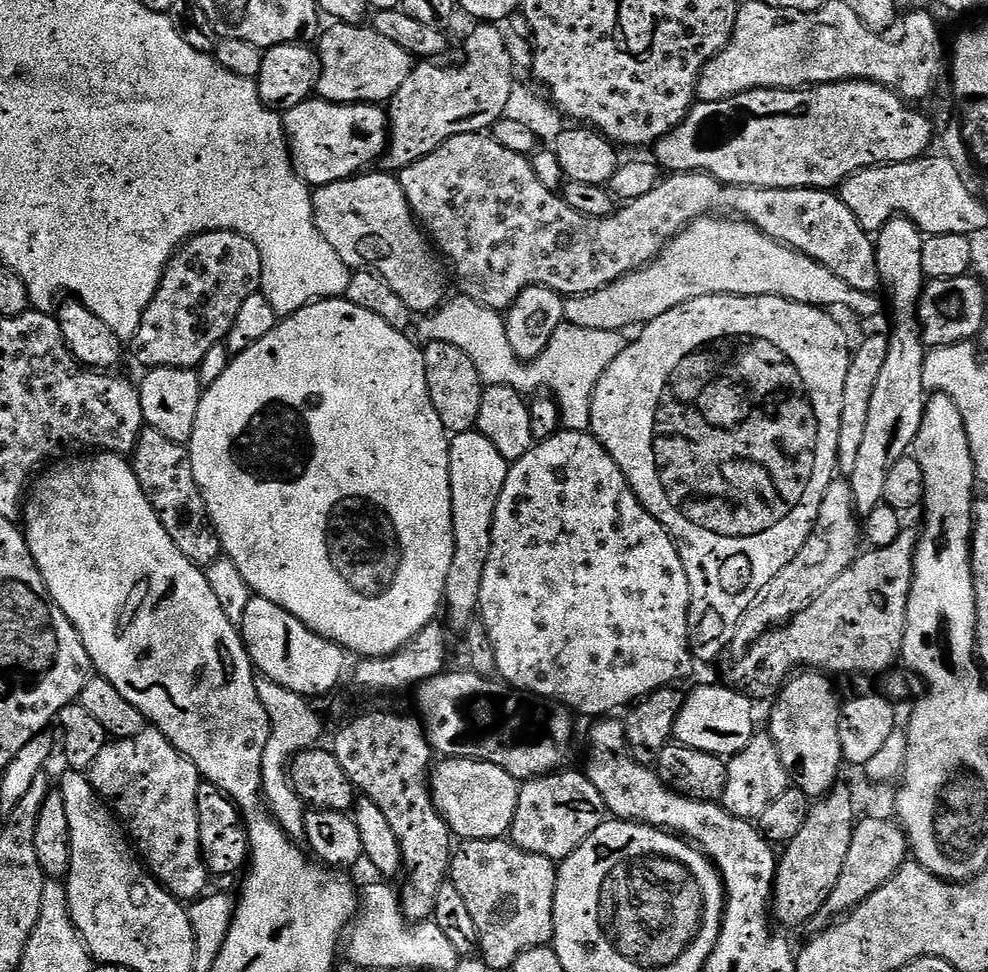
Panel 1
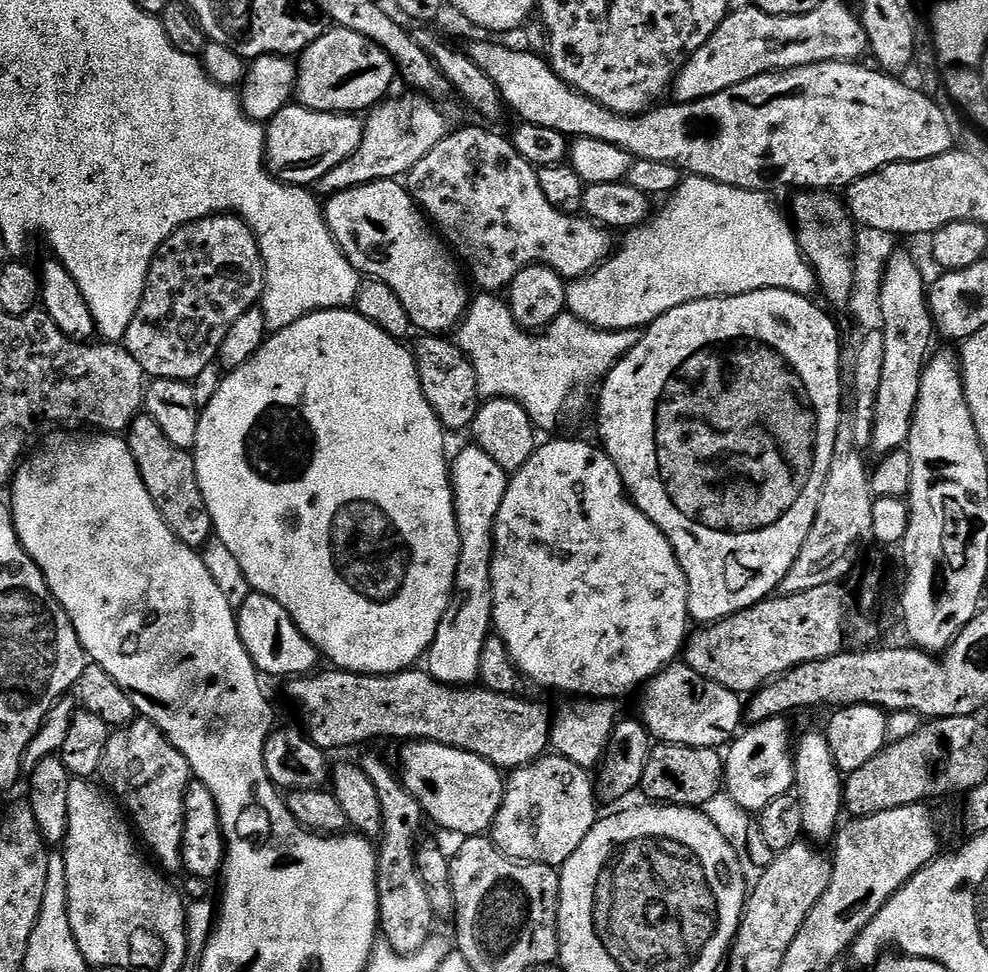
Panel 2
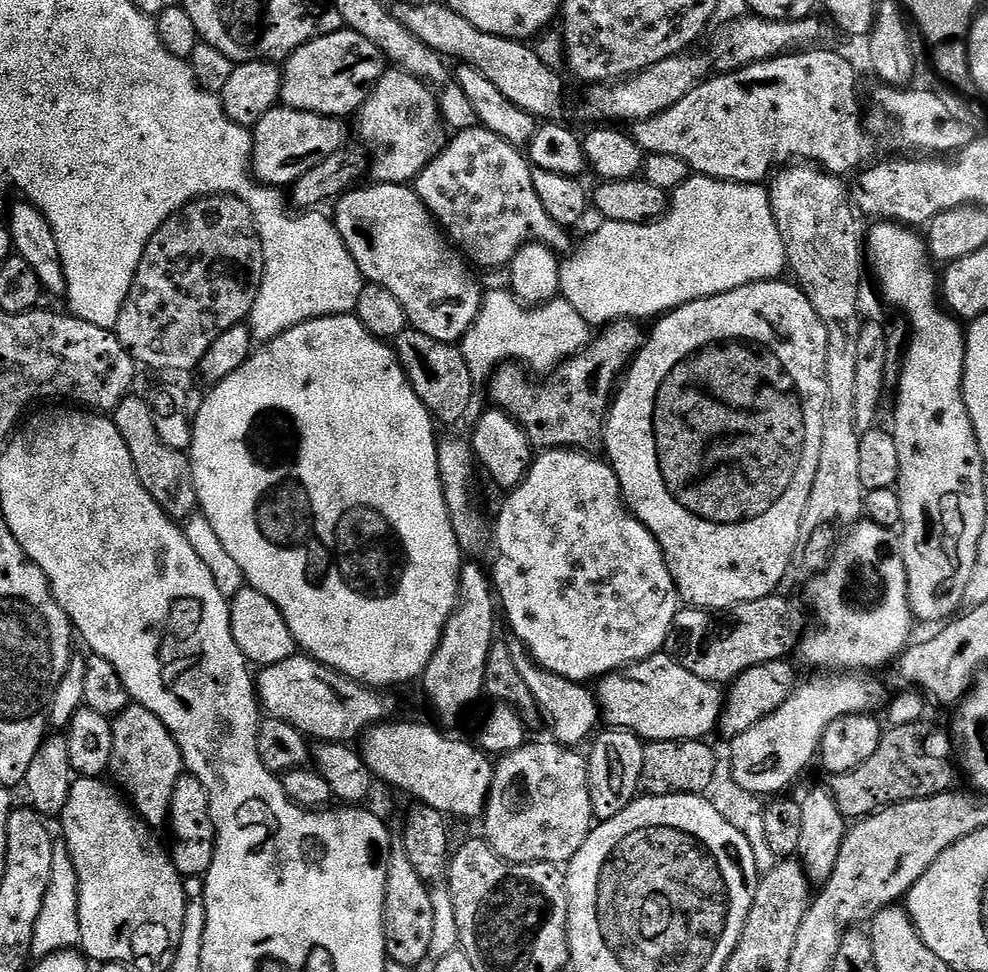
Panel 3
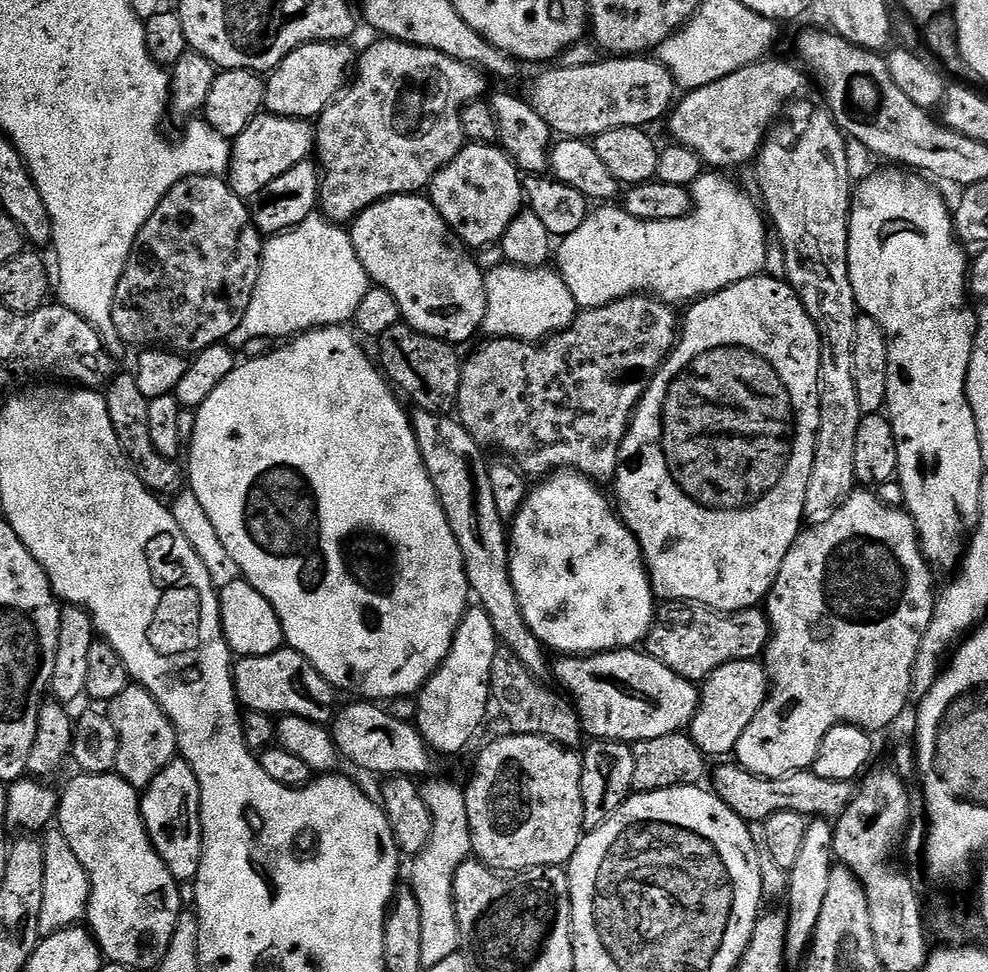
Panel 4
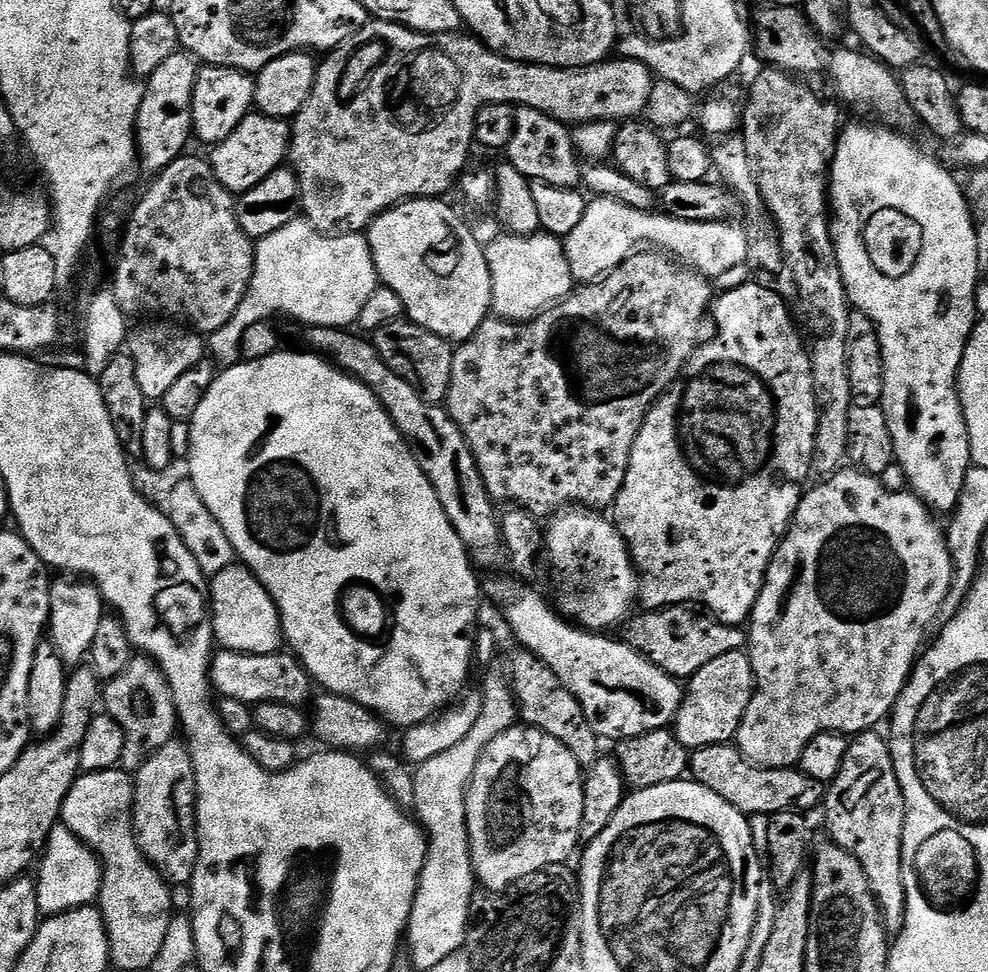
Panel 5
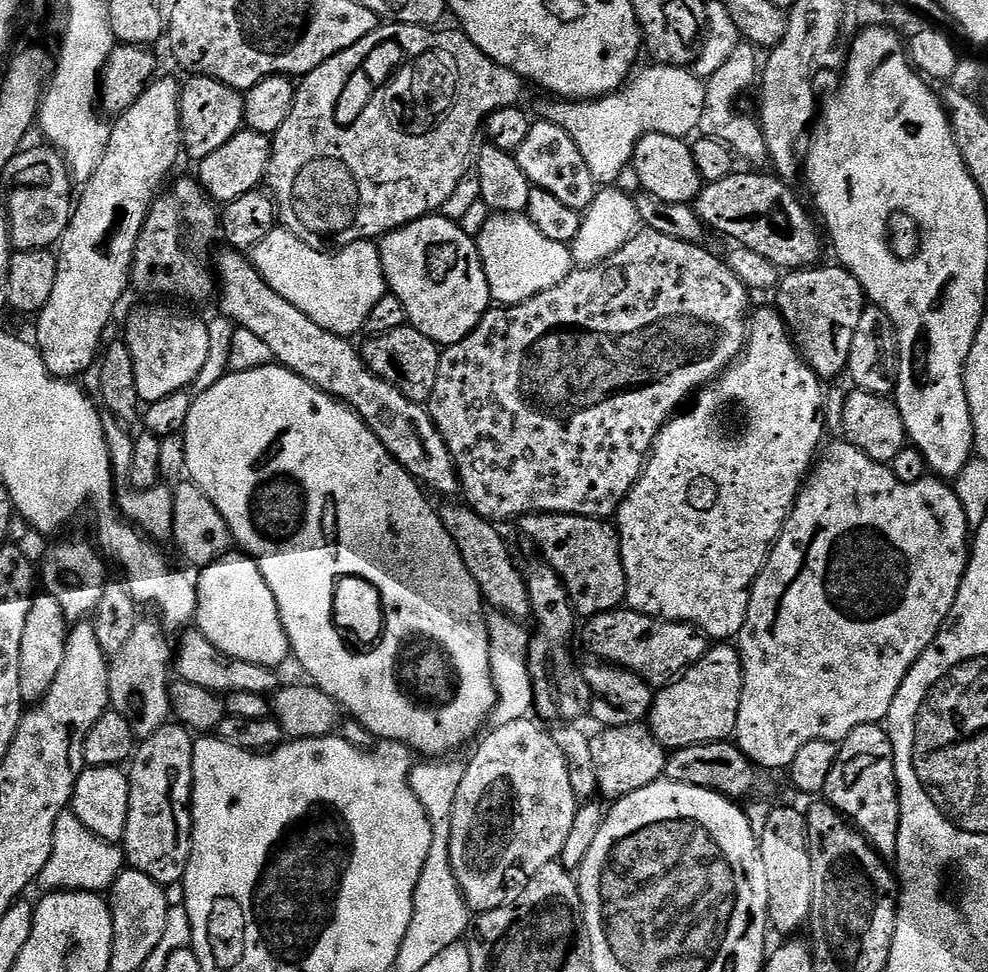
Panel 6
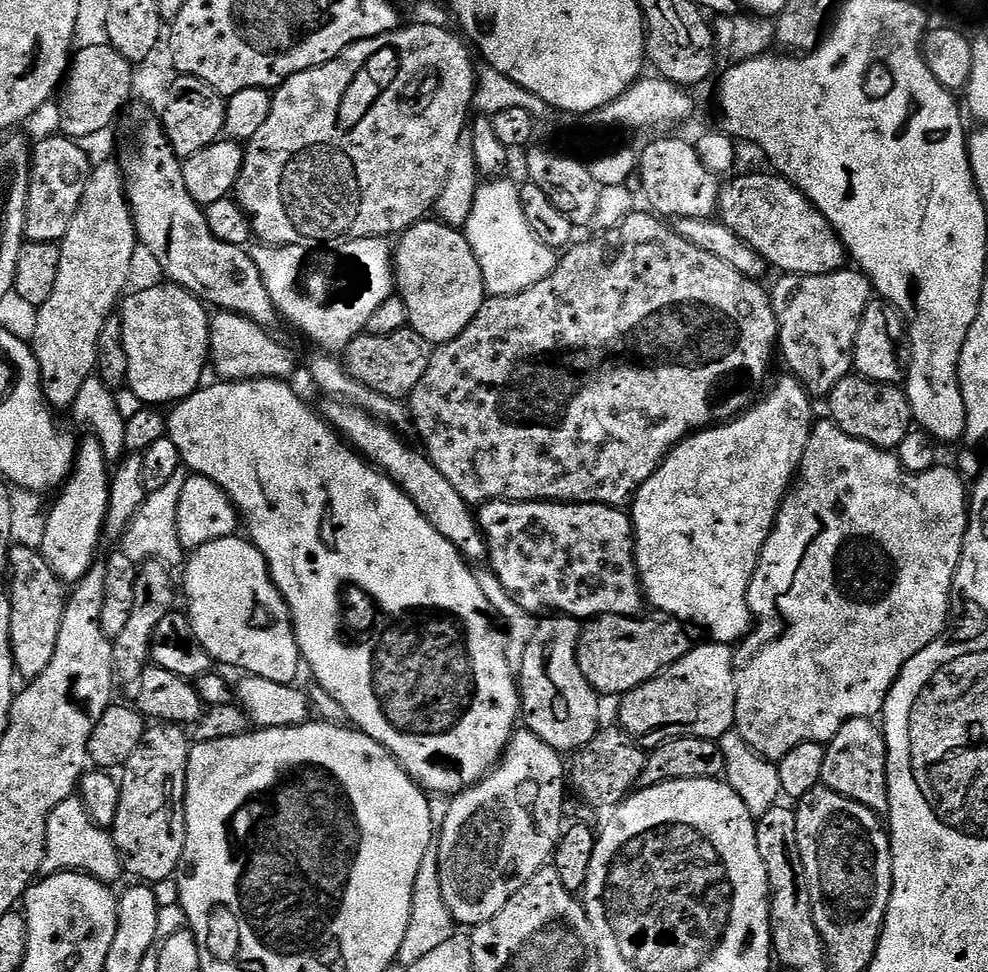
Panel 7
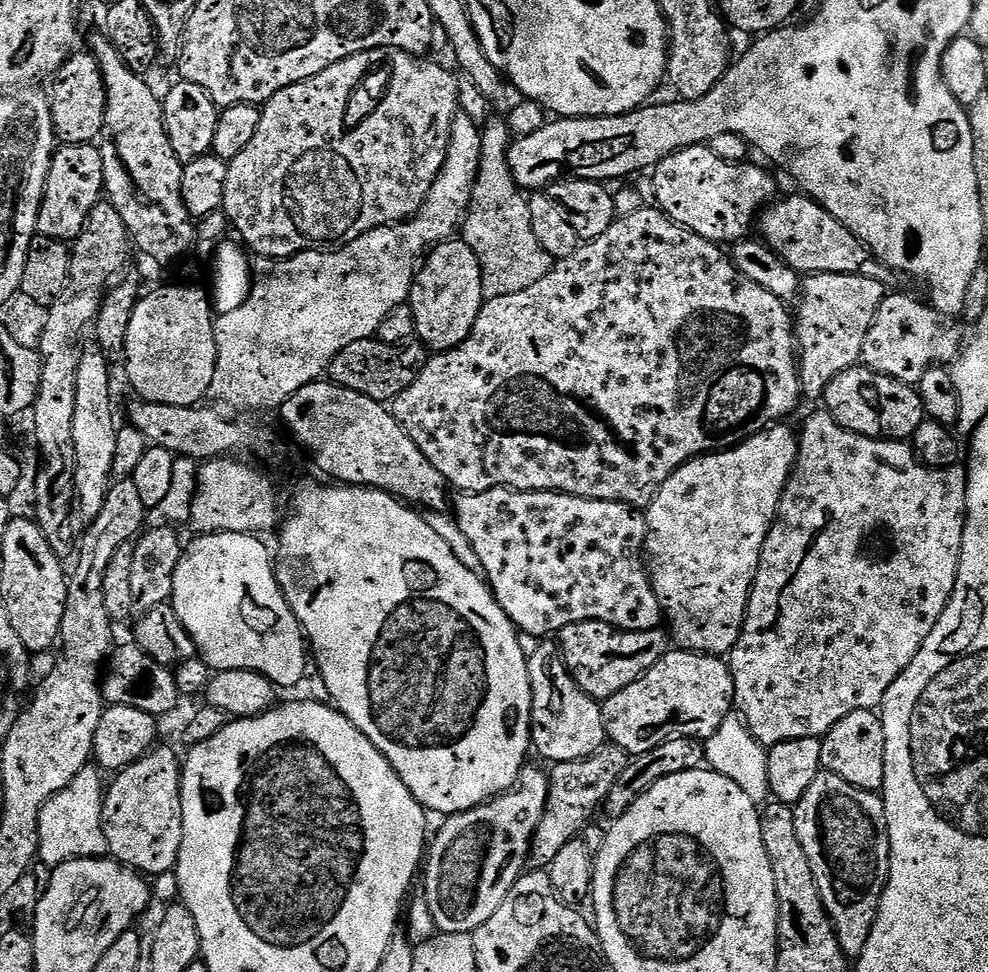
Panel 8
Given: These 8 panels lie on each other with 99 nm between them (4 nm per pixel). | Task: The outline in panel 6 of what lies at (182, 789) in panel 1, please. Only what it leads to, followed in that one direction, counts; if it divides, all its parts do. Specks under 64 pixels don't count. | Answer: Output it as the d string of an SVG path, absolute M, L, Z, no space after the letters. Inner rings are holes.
M137 619L130 638L112 657L108 666L108 702L111 711L122 714L130 722L132 735L153 736L162 725L169 723L172 712L170 695L170 663L174 648L168 645L169 633L159 619Z

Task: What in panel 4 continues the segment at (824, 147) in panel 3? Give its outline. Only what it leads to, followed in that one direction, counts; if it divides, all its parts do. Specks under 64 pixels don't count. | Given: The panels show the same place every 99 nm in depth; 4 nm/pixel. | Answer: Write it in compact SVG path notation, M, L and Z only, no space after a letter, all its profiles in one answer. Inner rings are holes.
M765 58L759 63L746 65L720 81L681 95L666 120L672 131L671 139L694 150L694 154L698 154L712 170L751 165L769 128L777 123L786 105L799 101L808 84L810 88L809 77L799 67L796 69L792 64L772 59Z

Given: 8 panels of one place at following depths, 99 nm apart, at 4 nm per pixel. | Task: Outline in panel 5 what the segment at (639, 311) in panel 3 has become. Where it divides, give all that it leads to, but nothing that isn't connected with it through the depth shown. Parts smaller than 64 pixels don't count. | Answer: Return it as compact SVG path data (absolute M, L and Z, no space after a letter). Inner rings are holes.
M608 197L589 199L582 222L578 222L578 226L574 226L574 230L562 240L573 281L595 282L607 276L641 246L651 246L671 254L685 268L709 278L724 276L748 264L749 233L743 227L740 229L739 223L727 220L688 222L665 214L655 216L654 213L652 210L632 209Z

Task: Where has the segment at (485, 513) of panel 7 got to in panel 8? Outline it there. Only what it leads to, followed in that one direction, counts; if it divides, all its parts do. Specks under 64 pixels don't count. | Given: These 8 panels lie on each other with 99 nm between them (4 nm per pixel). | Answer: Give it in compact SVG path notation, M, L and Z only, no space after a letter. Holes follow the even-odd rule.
M491 488L485 492L466 492L457 495L454 500L454 519L456 524L470 538L478 559L482 562L482 570L486 577L486 583L492 590L492 597L502 606L502 610L512 619L513 624L525 637L540 636L536 638L548 638L551 634L558 634L566 626L574 622L586 622L597 620L606 622L615 628L622 630L654 630L661 627L662 613L660 603L652 589L652 578L646 567L646 545L648 543L648 521L643 511L629 508L627 504L618 502L606 502L605 500L587 500L561 492L520 492L517 488Z

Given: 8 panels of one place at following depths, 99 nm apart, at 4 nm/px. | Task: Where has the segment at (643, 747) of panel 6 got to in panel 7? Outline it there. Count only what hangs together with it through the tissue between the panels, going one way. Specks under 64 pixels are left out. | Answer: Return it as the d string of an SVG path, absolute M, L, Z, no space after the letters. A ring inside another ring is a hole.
M619 726L601 727L599 732L586 742L586 746L574 753L570 760L570 788L577 792L589 809L605 805L621 805L630 793L639 785L640 775L646 759L645 749L630 738Z

